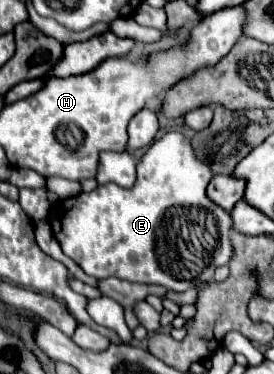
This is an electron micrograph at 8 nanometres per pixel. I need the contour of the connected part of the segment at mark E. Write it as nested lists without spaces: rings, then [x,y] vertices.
[[[169,131],[161,139],[153,141],[149,151],[137,163],[137,181],[131,189],[121,189],[119,185],[109,183],[99,185],[91,193],[79,193],[75,197],[61,199],[51,207],[47,221],[63,253],[91,277],[119,277],[133,283],[187,291],[197,287],[201,281],[211,281],[215,267],[225,265],[233,253],[229,245],[229,213],[205,197],[209,181],[211,173],[205,169],[205,165],[201,165],[201,161],[197,161],[197,157],[193,157],[189,141],[181,133]]]

